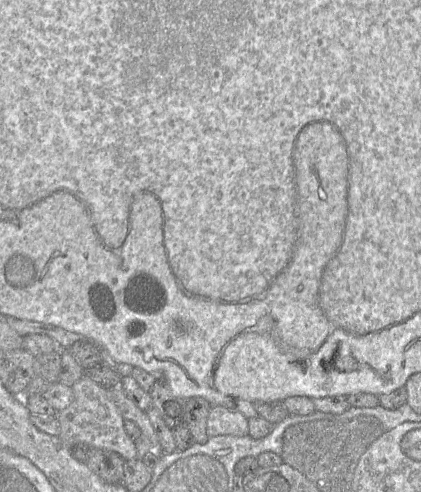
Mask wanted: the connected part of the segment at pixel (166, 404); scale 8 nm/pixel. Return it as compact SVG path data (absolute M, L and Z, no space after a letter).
M160 379L155 381L149 393L151 406L158 410L167 427L173 430L185 425L195 443L205 443L210 438L207 434L207 419L212 406L208 401L201 397L178 397Z

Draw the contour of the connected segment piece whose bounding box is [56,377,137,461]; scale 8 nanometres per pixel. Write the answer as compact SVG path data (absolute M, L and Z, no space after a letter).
M82 377L71 386L74 393L72 403L56 417L60 424L61 440L70 447L86 445L91 448L118 453L124 460L137 458L135 441L130 438L124 427L120 413L109 389L105 389L87 377Z

